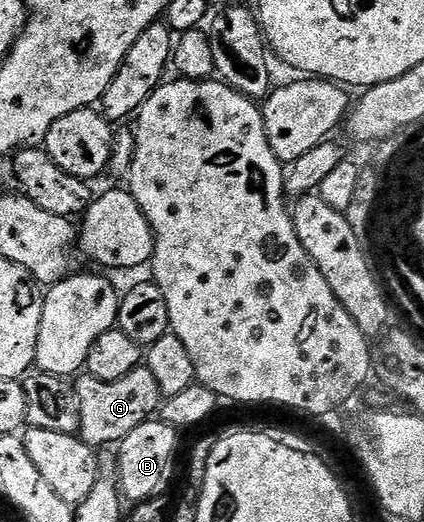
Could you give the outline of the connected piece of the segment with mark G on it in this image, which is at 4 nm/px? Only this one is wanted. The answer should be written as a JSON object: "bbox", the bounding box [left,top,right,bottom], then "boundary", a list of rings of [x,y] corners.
{"bbox":[74,365,162,449],"boundary":[[[147,365],[136,367],[118,381],[98,381],[98,377],[81,374],[75,380],[74,390],[80,412],[80,440],[97,449],[108,449],[111,443],[119,445],[138,425],[153,418],[162,406],[158,377],[150,373]]]}

